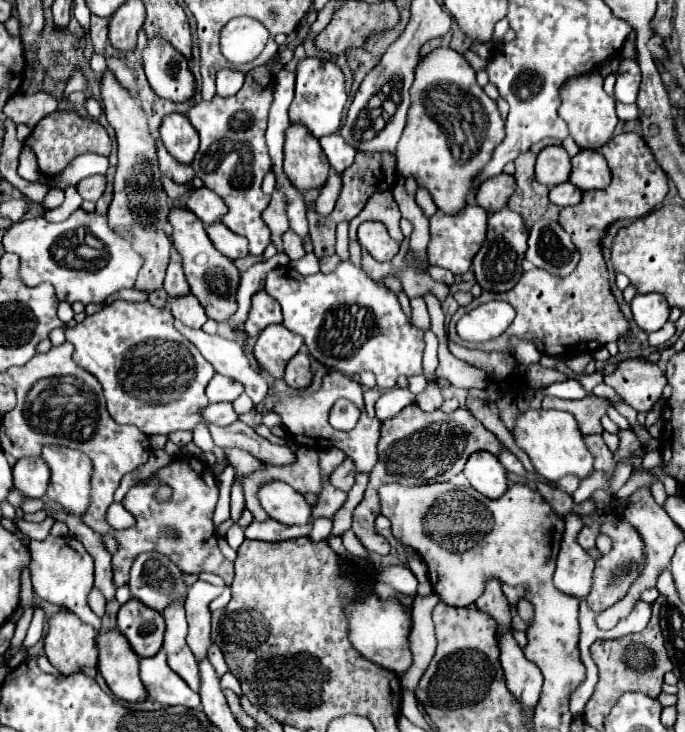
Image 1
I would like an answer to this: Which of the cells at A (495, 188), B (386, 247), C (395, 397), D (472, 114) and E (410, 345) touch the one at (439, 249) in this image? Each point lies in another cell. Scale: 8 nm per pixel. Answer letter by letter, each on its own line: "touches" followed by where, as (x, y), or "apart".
A: touches (481, 206)
B: apart
C: apart
D: touches (452, 213)
E: apart

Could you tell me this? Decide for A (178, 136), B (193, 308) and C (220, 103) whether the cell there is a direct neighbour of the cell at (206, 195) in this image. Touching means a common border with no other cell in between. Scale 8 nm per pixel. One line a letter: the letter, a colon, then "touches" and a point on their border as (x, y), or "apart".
A: apart
B: apart
C: touches (220, 198)

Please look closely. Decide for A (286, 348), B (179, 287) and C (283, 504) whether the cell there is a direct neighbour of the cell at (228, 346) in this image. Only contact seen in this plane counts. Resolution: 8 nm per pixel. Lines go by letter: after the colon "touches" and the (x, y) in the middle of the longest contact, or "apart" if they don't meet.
A: touches (263, 371)
B: apart
C: apart

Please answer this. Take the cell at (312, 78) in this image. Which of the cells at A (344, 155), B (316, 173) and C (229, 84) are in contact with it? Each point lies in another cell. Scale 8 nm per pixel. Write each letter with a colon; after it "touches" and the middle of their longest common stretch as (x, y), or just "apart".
A: touches (327, 134)
B: touches (306, 128)
C: apart

